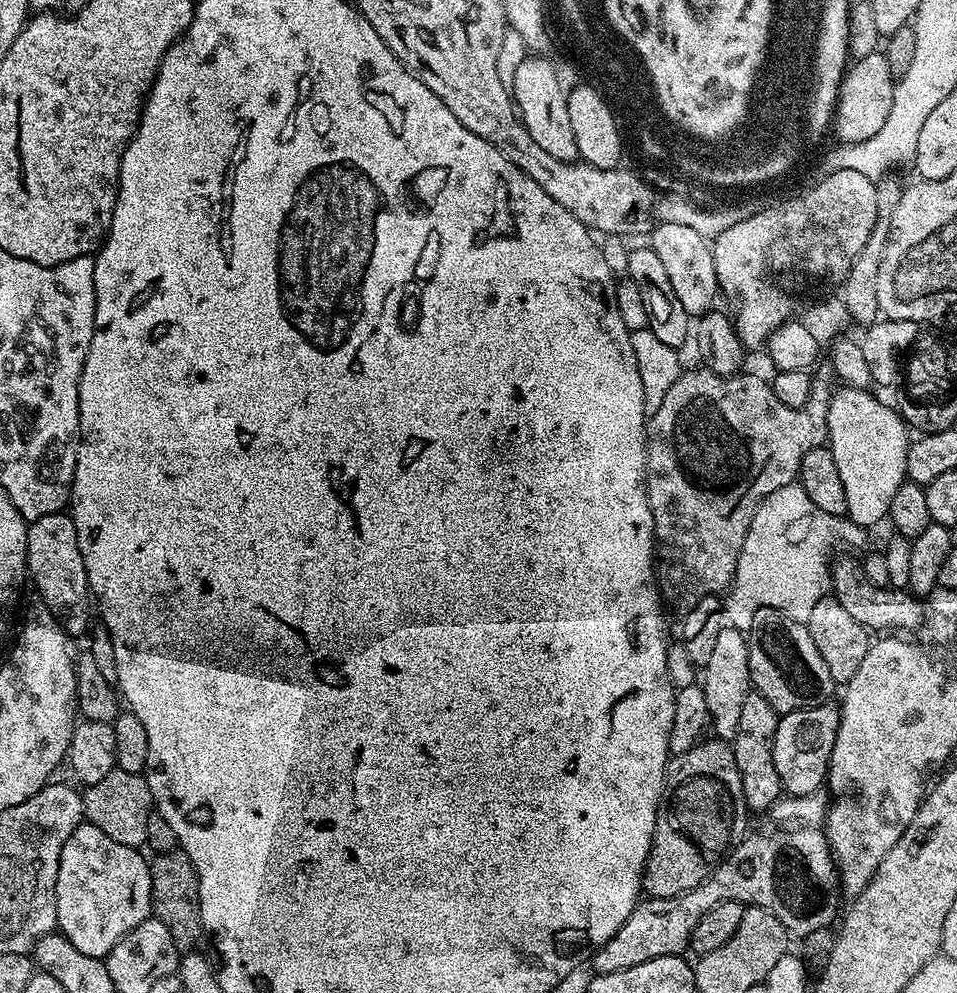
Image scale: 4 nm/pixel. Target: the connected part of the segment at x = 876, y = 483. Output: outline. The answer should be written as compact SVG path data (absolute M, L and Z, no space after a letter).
M847 386L839 390L833 391L828 407L826 444L834 454L838 475L846 490L847 519L860 528L868 528L887 517L898 486L906 482L910 429L893 405L891 408L883 404L878 397L871 396L871 391Z

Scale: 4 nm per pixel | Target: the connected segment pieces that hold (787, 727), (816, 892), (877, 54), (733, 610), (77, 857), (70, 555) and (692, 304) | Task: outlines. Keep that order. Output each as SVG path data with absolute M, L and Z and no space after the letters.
M832 702L810 706L806 710L786 712L780 716L778 730L774 734L774 770L778 770L781 789L789 797L814 794L825 787L839 721L840 709Z
M792 826L776 831L780 832L749 835L741 840L694 890L672 896L669 900L648 898L637 903L618 934L595 949L590 960L593 969L596 972L622 970L626 966L638 966L638 962L650 962L650 958L687 953L688 940L702 914L723 900L770 910L770 914L774 914L793 937L808 936L826 927L832 919L835 921L838 873L827 836L816 826Z
M874 51L860 60L853 59L837 90L834 132L836 130L839 143L861 144L866 142L866 138L874 138L874 134L878 134L878 130L886 126L886 117L890 115L895 89L896 80L890 74L890 62L886 62L883 51Z
M799 482L782 486L782 490L774 490L774 494L766 497L752 515L736 563L736 577L732 579L730 591L722 604L722 616L728 619L725 621L738 631L747 633L759 608L777 608L782 610L782 614L797 620L799 624L807 624L815 604L830 592L832 583L830 557L833 555L832 543L836 540L836 532L832 527L835 524L838 524L837 517L818 510L818 506L814 506L814 502L806 498L806 490L802 490Z
M87 822L77 826L74 834L66 838L66 846L62 846L62 858L58 862L56 926L60 935L74 942L82 954L101 958L107 956L123 936L134 930L134 926L146 922L152 916L152 869L142 853L140 848L114 842L114 838L102 834L98 826Z
M67 511L46 514L46 518L38 518L28 525L28 537L26 538L26 558L28 567L26 569L27 579L32 580L36 587L39 599L45 606L56 615L60 625L69 637L76 638L89 631L88 624L88 600L90 604L90 589L86 578L86 566L82 562L82 550L78 550L78 530L74 530L74 522Z
M657 223L650 233L650 247L654 250L654 254L658 254L666 274L670 278L670 286L674 286L674 294L678 294L678 302L682 302L682 310L686 310L689 317L699 318L705 312L713 311L715 300L718 300L720 283L714 274L714 258L712 257L712 246L709 241L705 240L702 235L695 230L690 230L681 223Z

